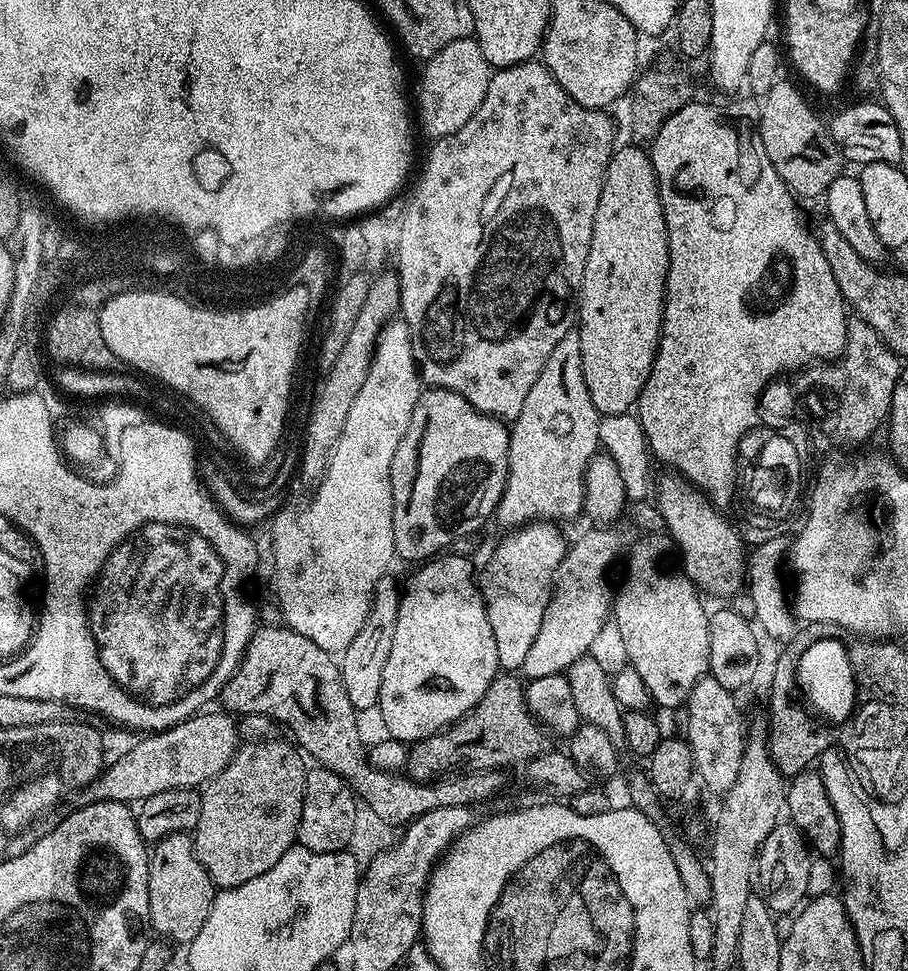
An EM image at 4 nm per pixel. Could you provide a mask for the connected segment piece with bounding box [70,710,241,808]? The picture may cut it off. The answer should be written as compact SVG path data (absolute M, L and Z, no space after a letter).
M201 710L188 720L183 720L180 724L175 724L169 728L163 728L161 732L144 734L139 737L133 748L128 748L124 756L120 756L116 761L109 763L88 783L85 788L72 793L70 800L76 808L81 808L87 804L97 804L103 800L118 802L119 804L131 805L132 800L142 802L154 794L162 794L162 790L178 790L179 788L195 788L213 780L218 773L230 762L230 758L235 754L238 745L241 743L240 735L237 732L237 717L223 710L208 712L212 710Z

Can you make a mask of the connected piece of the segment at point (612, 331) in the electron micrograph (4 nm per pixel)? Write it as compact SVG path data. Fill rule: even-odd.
M628 142L628 145L617 147L613 151L608 168L604 172L604 185L602 186L602 198L598 198L598 214L594 214L594 230L590 238L590 254L586 258L586 270L584 271L584 280L580 283L580 291L578 293L578 331L580 334L580 353L582 354L582 374L586 378L586 390L590 390L590 402L594 402L594 406L600 411L601 417L608 415L622 415L631 413L635 409L636 401L640 399L642 390L646 386L646 378L650 378L652 373L652 363L656 357L656 348L660 345L660 327L664 321L664 287L668 281L668 231L666 230L666 218L664 217L664 207L660 201L660 187L656 181L656 171L652 165L651 155L643 147L637 146L635 143Z

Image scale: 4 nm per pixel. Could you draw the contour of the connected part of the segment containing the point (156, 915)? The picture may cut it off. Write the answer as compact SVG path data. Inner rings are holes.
M175 832L169 836L163 836L161 840L155 841L151 845L148 857L148 897L150 898L148 923L151 931L156 932L157 937L176 946L191 944L194 938L198 938L198 930L202 930L206 918L210 918L210 906L214 902L217 891L210 874L196 856L196 845L189 833Z

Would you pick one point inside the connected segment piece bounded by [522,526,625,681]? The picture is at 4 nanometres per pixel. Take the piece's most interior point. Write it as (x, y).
(582, 600)

